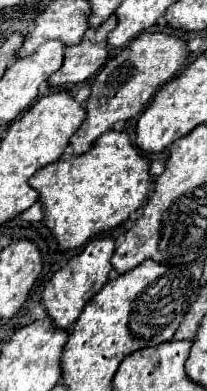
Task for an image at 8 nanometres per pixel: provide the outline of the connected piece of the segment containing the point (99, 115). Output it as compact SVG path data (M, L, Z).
M145 31L123 47L115 57L111 57L105 67L93 79L93 91L87 99L87 117L79 131L71 137L73 153L85 153L97 137L113 129L117 121L127 121L137 117L159 91L161 85L171 81L189 57L187 41L177 35L167 35L159 31Z

